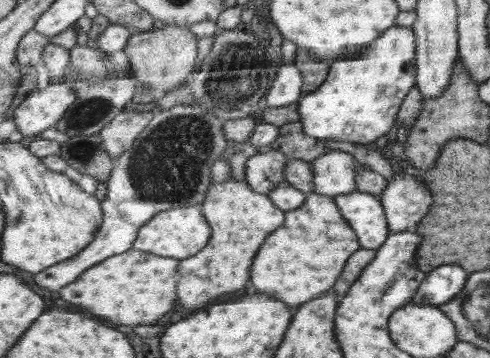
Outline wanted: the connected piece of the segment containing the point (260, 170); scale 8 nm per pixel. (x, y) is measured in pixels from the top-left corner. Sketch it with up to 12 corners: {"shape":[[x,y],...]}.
{"shape":[[279,150],[256,153],[246,163],[251,188],[269,194],[283,182],[289,159]]}

